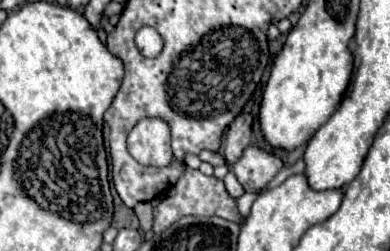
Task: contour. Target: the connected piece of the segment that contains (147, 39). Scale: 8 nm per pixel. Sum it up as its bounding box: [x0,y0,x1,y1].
[136,26,164,58]

